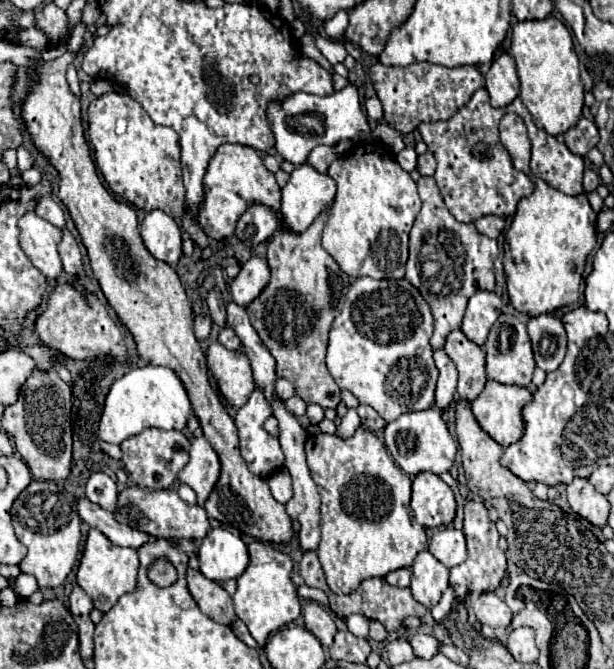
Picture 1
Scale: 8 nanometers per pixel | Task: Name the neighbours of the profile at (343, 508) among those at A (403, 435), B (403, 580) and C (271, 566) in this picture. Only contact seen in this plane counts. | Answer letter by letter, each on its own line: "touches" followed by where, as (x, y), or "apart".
A: touches (395, 462)
B: touches (396, 569)
C: apart

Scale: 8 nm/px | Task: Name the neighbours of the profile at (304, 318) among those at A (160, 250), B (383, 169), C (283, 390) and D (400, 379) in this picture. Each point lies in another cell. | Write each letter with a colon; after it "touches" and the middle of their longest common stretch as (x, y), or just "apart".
A: apart
B: touches (327, 251)
C: touches (290, 382)
D: touches (328, 339)

